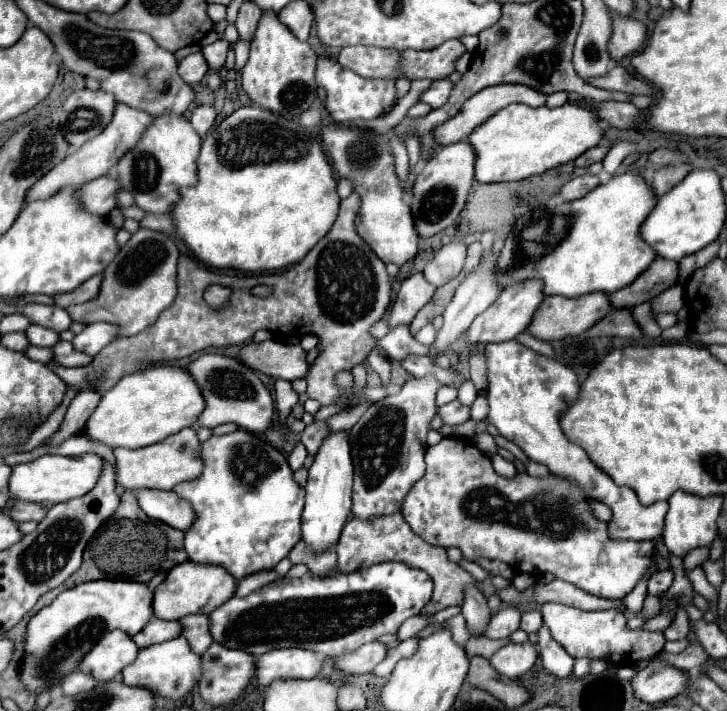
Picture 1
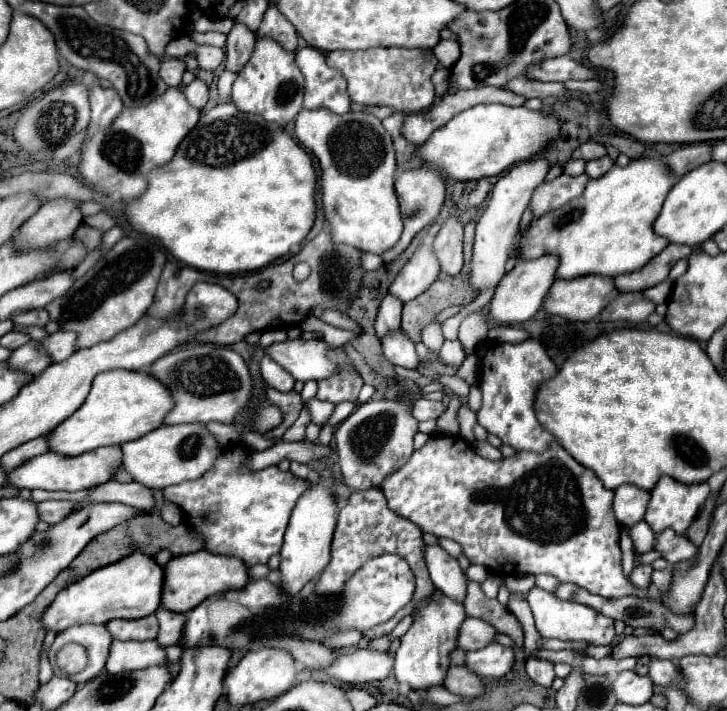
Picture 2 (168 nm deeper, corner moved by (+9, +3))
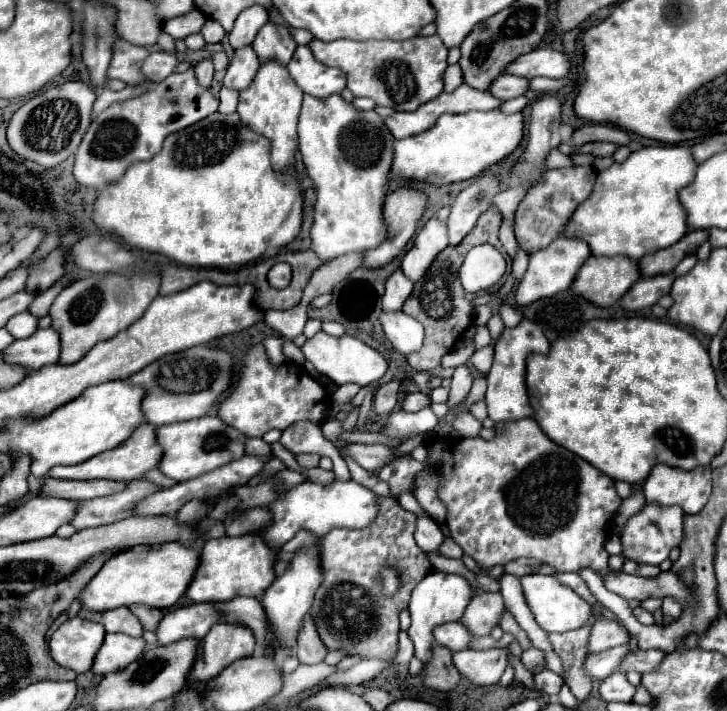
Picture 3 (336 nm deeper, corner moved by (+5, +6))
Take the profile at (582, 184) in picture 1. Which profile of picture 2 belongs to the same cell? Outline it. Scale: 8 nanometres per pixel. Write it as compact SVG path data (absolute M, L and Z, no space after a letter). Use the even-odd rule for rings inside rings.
M561 173L553 181L539 185L535 189L535 193L533 193L533 199L531 199L533 215L539 217L539 215L543 215L543 213L547 213L551 209L559 209L567 201L579 197L583 193L587 181L589 181L589 177L585 173L577 175L577 177Z

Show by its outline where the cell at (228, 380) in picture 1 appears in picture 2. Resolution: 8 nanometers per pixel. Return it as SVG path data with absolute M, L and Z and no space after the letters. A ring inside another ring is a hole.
M195 343L179 347L165 357L157 359L149 373L163 381L175 399L175 407L165 417L165 425L179 423L225 423L233 425L237 415L251 401L251 375L247 363L229 347L217 347L213 343Z

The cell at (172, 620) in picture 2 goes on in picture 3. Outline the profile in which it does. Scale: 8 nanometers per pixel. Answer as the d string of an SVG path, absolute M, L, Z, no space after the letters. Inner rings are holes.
M131 604L131 606L127 606L137 618L139 618L139 622L141 622L141 626L145 628L145 630L155 630L155 626L159 624L159 620L161 620L161 610L157 610L157 608L151 608L151 606L145 606L145 604Z

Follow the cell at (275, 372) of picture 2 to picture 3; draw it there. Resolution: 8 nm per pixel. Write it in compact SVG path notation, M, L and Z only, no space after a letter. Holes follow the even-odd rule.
M287 340L285 346L283 346L283 354L285 354L285 360L289 360L289 362L297 362L297 364L303 364L303 362L305 362L301 348L295 346L295 344L289 342L289 340Z

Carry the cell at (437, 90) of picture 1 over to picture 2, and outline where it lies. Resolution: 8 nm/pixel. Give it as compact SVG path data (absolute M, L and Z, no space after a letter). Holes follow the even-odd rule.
M365 49L365 51L331 51L327 53L327 63L343 73L349 83L349 95L355 103L363 105L389 105L395 111L419 111L433 103L435 87L431 75L438 61L424 49Z

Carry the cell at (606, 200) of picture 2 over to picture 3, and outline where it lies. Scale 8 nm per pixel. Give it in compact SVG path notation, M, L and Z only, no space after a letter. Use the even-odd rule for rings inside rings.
M653 145L631 152L625 162L615 162L611 168L597 174L595 190L573 214L565 228L565 236L581 238L591 246L593 256L629 256L631 260L641 260L647 252L655 252L679 242L687 234L687 212L679 202L679 190L693 182L697 164L689 146Z

